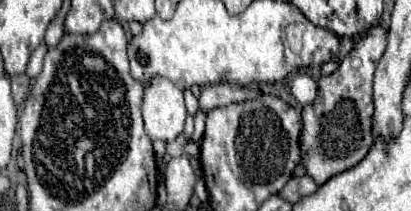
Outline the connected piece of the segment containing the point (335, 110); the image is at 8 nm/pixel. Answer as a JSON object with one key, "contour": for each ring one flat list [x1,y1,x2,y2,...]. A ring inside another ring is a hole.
{"contour":[[382,25,372,27,356,49,352,49,340,63,338,71,320,77,318,97,302,113,302,153,308,175,324,185,330,177,358,165,372,145,372,77,378,61,386,49,386,29]]}

